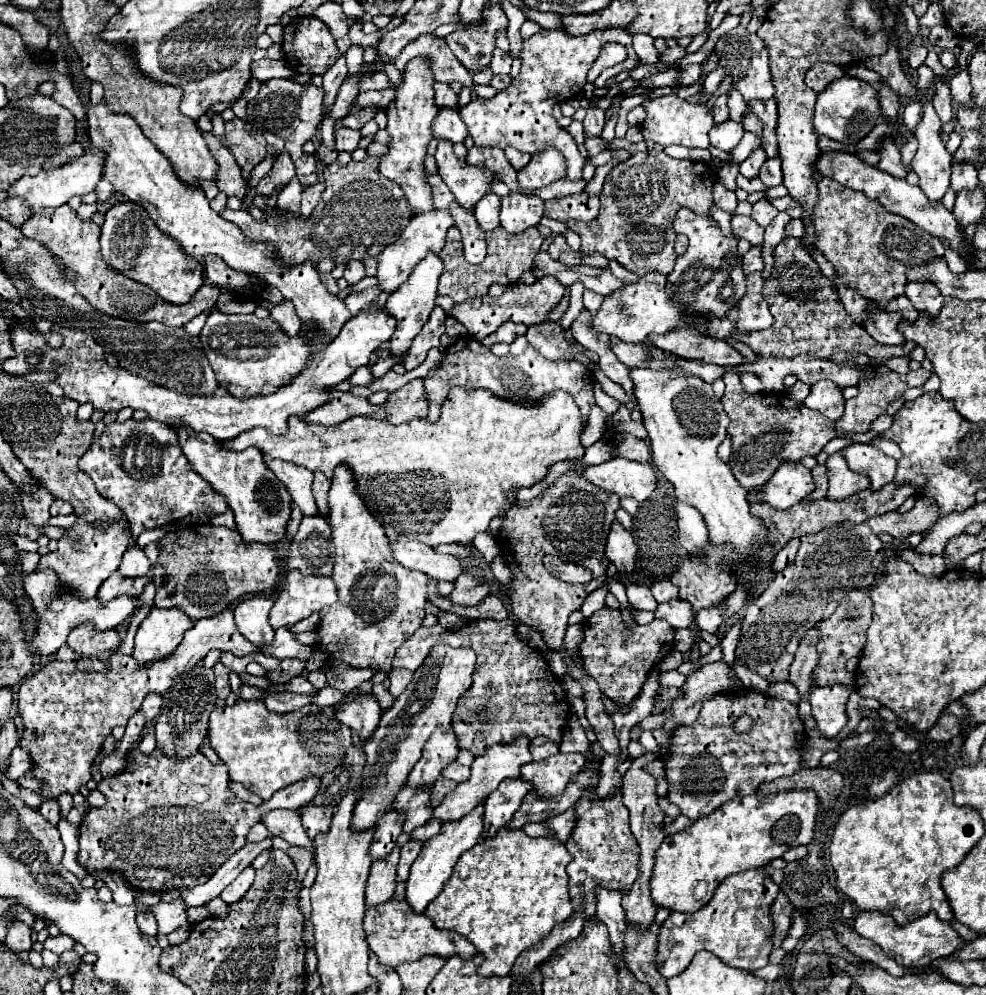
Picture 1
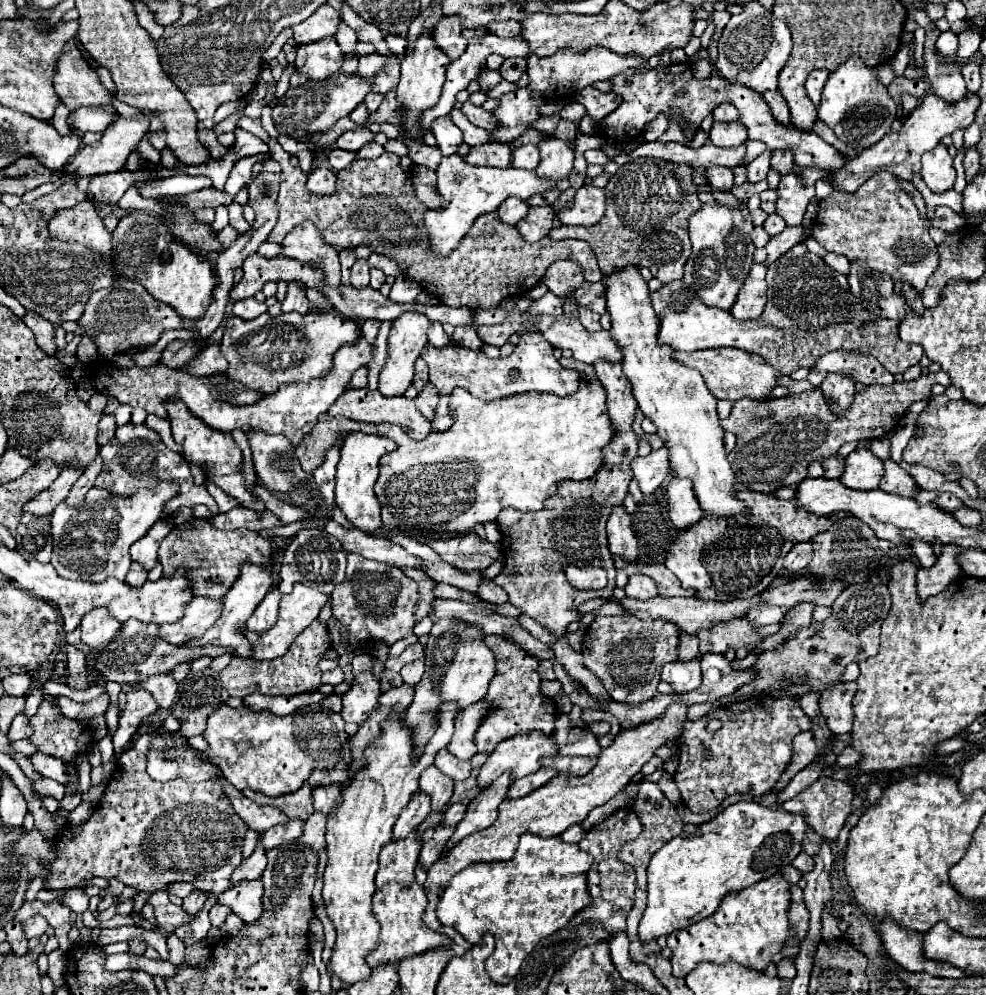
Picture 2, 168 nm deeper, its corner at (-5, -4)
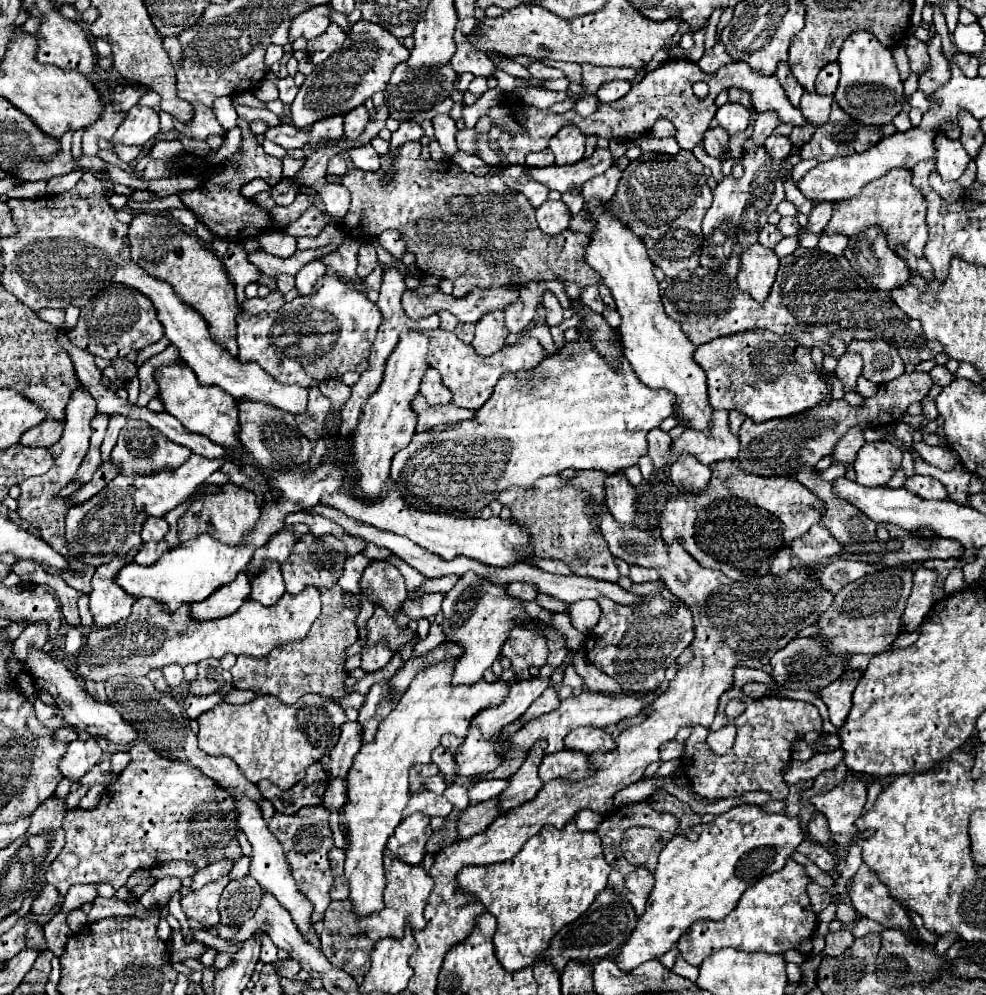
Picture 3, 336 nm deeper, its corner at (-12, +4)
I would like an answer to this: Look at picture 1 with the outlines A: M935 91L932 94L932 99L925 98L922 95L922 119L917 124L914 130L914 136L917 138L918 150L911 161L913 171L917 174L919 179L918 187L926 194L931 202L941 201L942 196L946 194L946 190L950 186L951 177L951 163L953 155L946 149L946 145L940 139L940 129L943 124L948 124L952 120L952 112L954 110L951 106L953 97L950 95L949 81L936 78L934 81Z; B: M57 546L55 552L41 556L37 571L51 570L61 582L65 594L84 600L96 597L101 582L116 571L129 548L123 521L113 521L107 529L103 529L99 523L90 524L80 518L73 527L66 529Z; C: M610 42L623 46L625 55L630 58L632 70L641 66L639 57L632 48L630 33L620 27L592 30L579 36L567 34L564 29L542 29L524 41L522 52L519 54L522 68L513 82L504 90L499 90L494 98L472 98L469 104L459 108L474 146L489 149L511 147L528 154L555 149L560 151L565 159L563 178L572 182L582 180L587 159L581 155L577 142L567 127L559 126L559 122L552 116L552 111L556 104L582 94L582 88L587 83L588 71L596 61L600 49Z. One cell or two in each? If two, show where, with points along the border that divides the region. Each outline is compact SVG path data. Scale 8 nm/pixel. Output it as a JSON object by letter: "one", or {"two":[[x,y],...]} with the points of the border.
{"A":{"two":[[931,99],[930,102],[942,124]]},"B":"one","C":"one"}

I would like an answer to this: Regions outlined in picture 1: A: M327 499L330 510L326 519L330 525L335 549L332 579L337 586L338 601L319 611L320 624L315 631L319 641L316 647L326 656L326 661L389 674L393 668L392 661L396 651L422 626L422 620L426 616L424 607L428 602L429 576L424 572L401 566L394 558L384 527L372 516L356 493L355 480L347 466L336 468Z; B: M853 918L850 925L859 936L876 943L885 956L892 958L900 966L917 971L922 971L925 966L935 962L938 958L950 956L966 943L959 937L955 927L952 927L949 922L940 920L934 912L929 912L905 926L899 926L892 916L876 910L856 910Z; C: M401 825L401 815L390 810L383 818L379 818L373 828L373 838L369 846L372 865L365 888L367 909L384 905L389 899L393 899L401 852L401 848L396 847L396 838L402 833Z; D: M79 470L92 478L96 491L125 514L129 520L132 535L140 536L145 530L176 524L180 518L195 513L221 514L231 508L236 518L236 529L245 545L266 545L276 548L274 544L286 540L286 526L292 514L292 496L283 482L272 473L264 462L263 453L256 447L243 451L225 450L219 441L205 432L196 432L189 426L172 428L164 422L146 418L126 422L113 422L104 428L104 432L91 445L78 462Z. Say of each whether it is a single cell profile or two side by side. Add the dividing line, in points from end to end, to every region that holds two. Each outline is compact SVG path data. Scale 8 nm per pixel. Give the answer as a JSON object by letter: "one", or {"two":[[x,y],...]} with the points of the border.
{"A":"one","B":"one","C":{"two":[[395,847],[385,857],[372,861]]},"D":{"two":[[177,428],[177,440],[189,465],[223,496],[229,507]]}}

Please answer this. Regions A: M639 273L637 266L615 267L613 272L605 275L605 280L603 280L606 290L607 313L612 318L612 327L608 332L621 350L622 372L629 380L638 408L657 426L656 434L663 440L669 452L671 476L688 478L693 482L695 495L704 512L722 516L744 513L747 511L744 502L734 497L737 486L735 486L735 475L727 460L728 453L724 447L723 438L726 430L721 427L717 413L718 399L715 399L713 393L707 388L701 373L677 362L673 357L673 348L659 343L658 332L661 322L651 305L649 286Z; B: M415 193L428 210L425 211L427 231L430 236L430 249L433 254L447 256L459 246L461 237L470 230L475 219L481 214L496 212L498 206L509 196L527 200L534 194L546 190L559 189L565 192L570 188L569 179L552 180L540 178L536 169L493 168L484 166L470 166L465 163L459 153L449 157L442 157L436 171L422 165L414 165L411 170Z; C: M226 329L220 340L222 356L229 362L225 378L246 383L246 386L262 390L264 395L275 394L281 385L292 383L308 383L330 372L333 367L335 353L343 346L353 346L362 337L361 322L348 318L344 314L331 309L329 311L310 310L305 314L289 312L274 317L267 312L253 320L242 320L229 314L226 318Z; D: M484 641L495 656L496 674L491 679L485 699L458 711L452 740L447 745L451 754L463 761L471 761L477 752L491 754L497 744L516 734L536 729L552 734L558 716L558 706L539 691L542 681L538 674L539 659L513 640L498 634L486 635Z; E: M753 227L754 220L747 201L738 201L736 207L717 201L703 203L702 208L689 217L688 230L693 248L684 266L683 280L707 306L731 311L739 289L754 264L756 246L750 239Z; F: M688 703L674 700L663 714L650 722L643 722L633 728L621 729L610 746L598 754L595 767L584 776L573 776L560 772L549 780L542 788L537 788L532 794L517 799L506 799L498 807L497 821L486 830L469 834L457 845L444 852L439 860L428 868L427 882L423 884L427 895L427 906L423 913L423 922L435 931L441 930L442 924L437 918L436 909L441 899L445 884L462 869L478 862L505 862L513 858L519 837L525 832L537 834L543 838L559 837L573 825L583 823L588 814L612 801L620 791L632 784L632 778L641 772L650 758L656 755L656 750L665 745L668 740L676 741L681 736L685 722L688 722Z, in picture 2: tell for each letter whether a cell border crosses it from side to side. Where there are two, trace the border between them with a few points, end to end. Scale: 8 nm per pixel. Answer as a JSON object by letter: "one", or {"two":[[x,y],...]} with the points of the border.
{"A":"one","B":{"two":[[436,171],[435,184],[440,196],[440,204],[428,209]]},"C":"one","D":{"two":[[483,699],[488,701],[492,707],[474,733],[474,742],[478,751]]},"E":"one","F":"one"}

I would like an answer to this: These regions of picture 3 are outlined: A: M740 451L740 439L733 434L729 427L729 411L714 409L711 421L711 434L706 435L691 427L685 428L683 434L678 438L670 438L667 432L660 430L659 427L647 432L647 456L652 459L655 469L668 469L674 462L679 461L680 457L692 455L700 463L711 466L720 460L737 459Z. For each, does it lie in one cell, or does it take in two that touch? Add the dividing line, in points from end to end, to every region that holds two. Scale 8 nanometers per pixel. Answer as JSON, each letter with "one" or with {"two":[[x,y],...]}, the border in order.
{"A":{"two":[[673,439],[669,445],[667,459],[662,468]]}}

